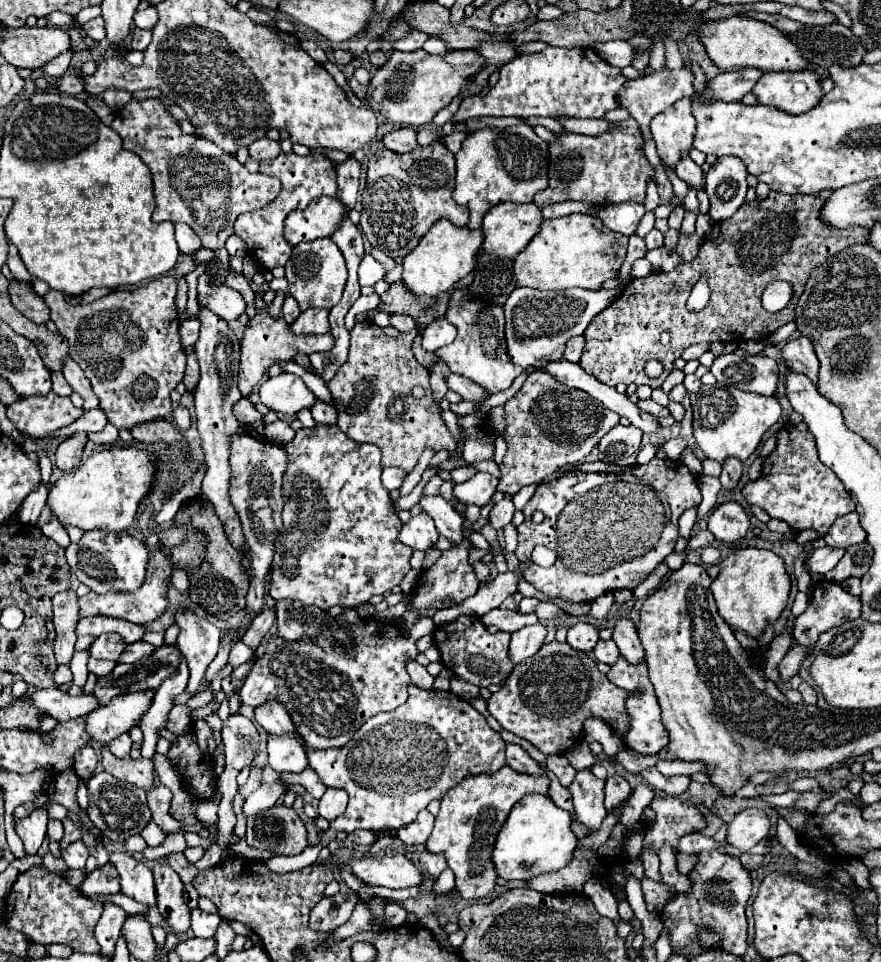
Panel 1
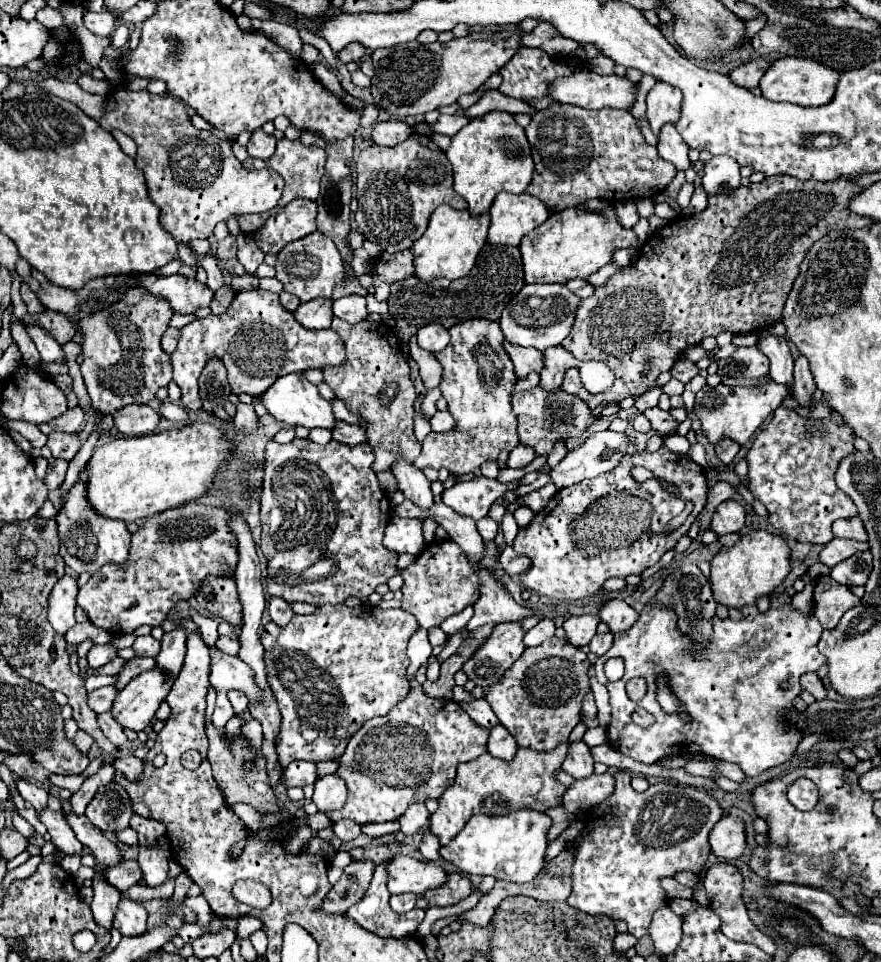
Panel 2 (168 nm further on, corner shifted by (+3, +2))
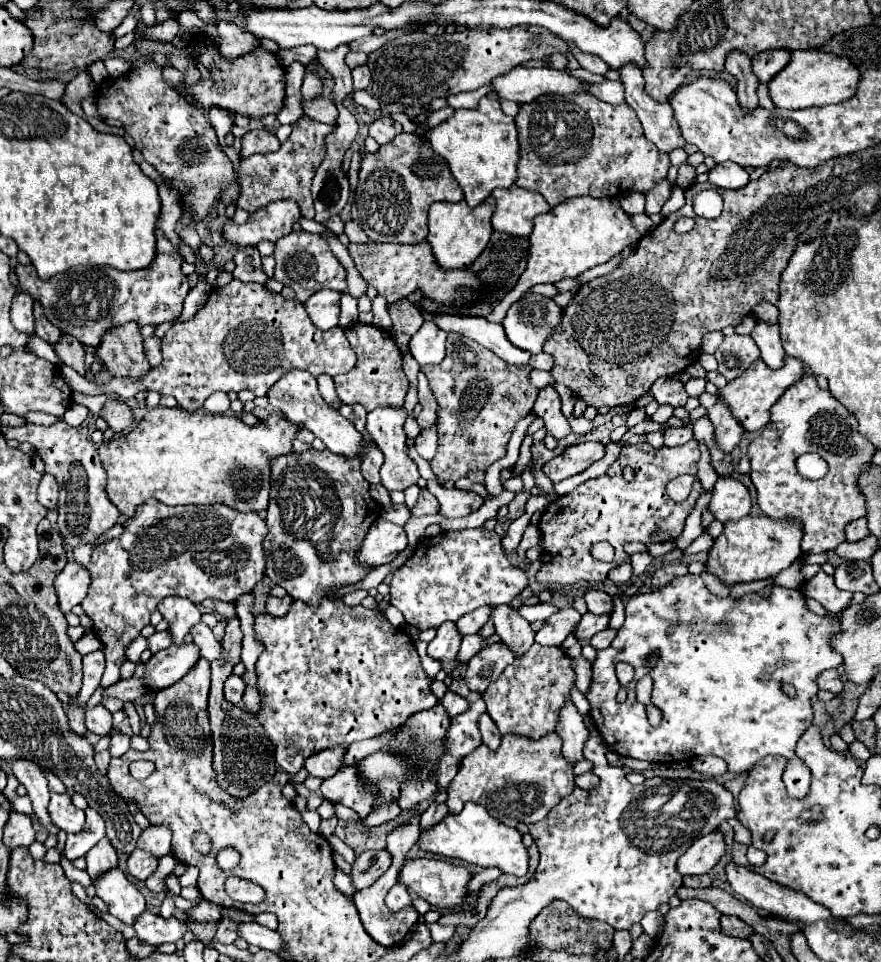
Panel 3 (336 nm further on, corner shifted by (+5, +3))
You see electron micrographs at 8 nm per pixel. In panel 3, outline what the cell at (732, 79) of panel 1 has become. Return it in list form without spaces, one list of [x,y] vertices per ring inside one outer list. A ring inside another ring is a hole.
[[[768,49],[752,59],[752,69],[762,83],[768,83],[790,61],[790,49]]]

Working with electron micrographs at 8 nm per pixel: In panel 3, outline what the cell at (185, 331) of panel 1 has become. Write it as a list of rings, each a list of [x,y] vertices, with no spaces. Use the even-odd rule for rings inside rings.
[[[148,337],[148,339],[144,339],[144,355],[146,355],[150,367],[156,367],[156,365],[162,361],[160,339],[158,339],[158,337]]]

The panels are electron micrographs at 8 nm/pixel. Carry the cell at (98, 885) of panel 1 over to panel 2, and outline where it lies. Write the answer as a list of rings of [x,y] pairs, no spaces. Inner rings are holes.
[[[122,862],[120,866],[114,866],[114,868],[106,868],[104,870],[104,876],[106,876],[106,882],[118,890],[126,890],[134,884],[138,884],[142,880],[142,870],[136,862]]]

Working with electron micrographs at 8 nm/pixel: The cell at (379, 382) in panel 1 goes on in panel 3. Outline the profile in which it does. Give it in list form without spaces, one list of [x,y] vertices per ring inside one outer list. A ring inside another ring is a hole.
[[[362,323],[348,327],[346,333],[348,333],[348,341],[352,349],[358,355],[358,363],[346,375],[334,377],[336,393],[342,399],[342,403],[360,403],[366,411],[372,411],[382,405],[402,407],[404,395],[408,389],[408,379],[402,371],[402,353],[394,345],[392,337],[372,325],[362,325]]]

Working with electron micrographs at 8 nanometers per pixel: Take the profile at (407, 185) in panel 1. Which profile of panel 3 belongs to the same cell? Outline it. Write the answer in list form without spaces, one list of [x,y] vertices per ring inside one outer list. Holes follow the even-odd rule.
[[[400,133],[378,153],[366,153],[354,191],[352,219],[376,243],[420,243],[428,235],[428,207],[434,201],[464,199],[444,157],[436,155],[424,135]]]

